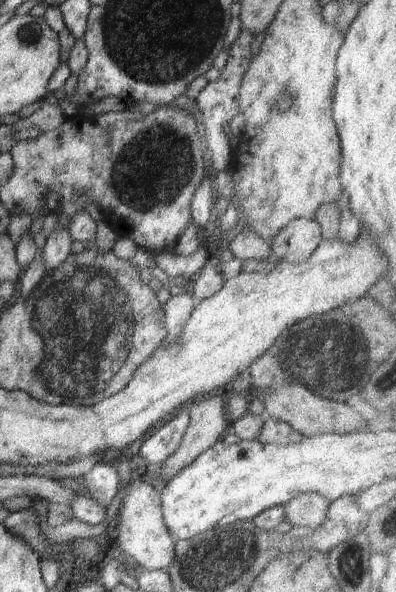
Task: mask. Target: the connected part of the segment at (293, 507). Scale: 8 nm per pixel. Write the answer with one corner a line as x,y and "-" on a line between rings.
301,493
286,503
284,515
293,527
315,528
325,522
329,505
319,493

